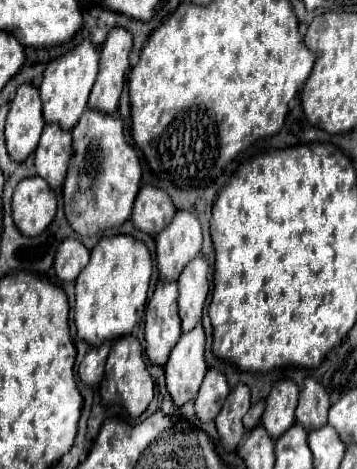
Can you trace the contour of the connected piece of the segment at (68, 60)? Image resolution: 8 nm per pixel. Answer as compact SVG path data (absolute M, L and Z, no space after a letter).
M84 39L72 51L48 63L42 85L40 85L40 97L44 101L46 123L62 123L62 127L66 129L72 129L74 123L78 123L78 115L82 115L82 111L86 109L90 89L98 75L98 59L100 59L98 47L92 45L88 39Z

